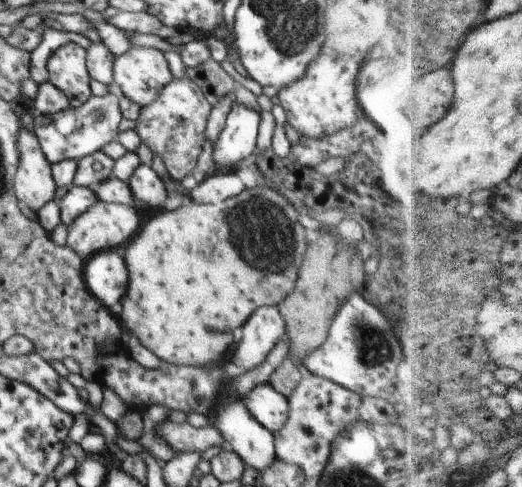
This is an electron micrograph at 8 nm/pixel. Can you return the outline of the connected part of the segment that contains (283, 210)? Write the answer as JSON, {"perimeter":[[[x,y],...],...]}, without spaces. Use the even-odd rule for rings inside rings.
{"perimeter":[[[257,186],[251,189],[246,188],[235,197],[227,198],[216,205],[194,203],[188,200],[184,206],[176,210],[163,210],[161,214],[154,216],[125,245],[126,254],[123,259],[129,272],[129,283],[126,294],[120,302],[122,313],[117,316],[123,329],[132,335],[134,334],[142,345],[166,363],[206,367],[218,362],[222,358],[222,354],[228,350],[228,346],[232,344],[234,328],[242,326],[250,318],[250,314],[254,310],[258,310],[260,306],[278,306],[295,289],[297,276],[309,247],[309,242],[306,239],[306,229],[298,221],[296,210],[298,210],[298,207],[287,201],[282,193],[266,186]]]}

